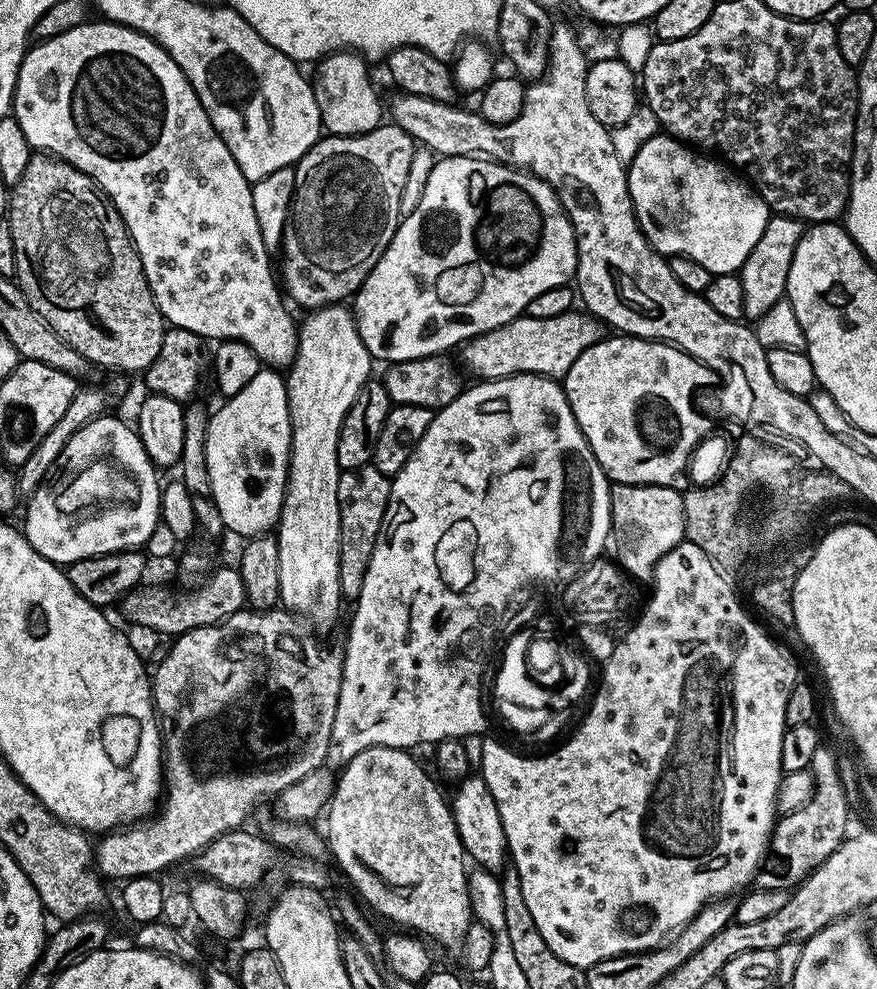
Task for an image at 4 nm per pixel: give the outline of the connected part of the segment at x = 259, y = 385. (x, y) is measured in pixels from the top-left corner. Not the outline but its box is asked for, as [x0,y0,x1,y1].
[206,370,292,538]

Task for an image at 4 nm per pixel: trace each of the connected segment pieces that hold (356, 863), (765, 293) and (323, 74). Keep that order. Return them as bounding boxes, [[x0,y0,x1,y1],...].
[[326,748,474,946],[738,214,806,322],[311,50,382,136]]

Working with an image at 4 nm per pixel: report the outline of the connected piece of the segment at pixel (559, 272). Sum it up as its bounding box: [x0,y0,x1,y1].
[354,156,578,365]

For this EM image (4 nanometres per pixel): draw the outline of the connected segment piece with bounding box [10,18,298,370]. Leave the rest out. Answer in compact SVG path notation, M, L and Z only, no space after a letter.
M96 19L74 26L74 30L66 30L66 34L58 34L29 47L18 70L11 115L15 116L18 126L22 126L22 134L26 134L26 142L33 150L57 156L59 160L65 160L70 166L82 170L82 174L89 176L112 199L112 205L118 210L142 258L142 270L154 294L154 302L158 302L158 310L171 327L190 330L201 338L209 341L212 339L212 342L241 340L243 344L250 346L250 350L254 350L261 365L271 366L276 370L287 369L296 359L298 324L297 321L292 321L292 316L288 313L289 305L278 287L277 273L276 276L272 273L272 264L268 261L270 250L262 242L262 230L258 230L258 218L254 218L252 184L242 174L240 164L234 162L226 142L214 130L202 102L196 97L191 82L182 74L176 60L170 58L170 54L162 50L160 44L155 44L151 36L144 36L134 28L114 24L111 20Z

